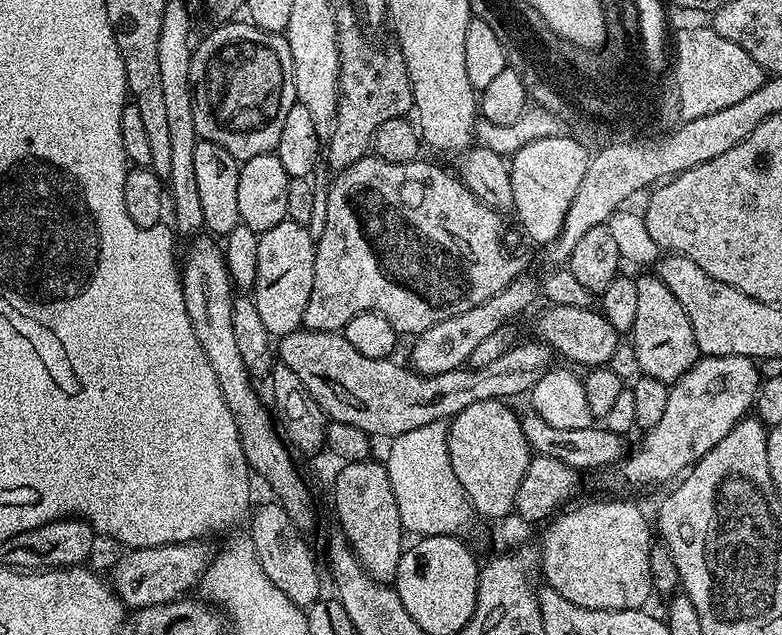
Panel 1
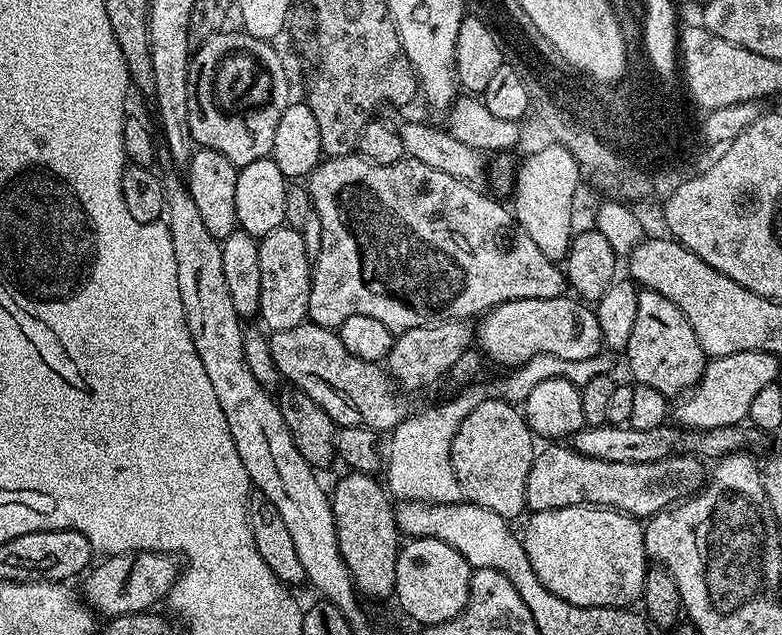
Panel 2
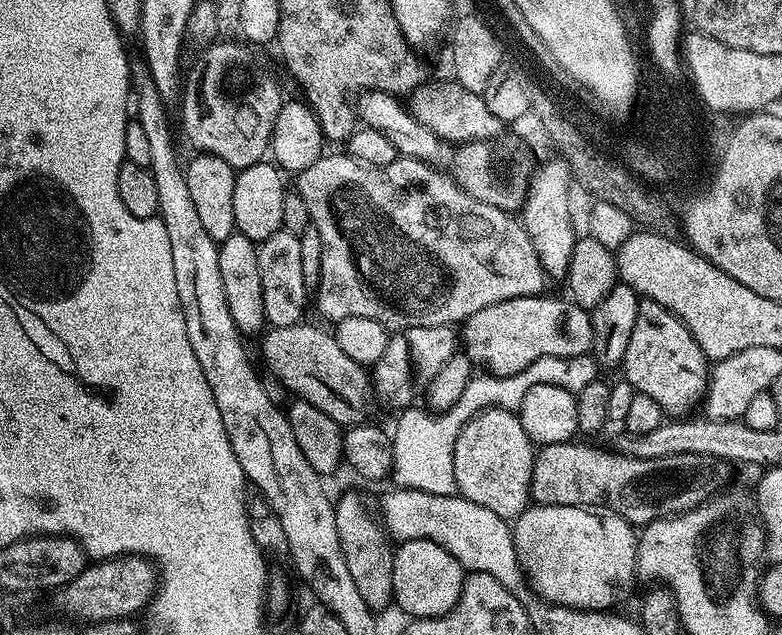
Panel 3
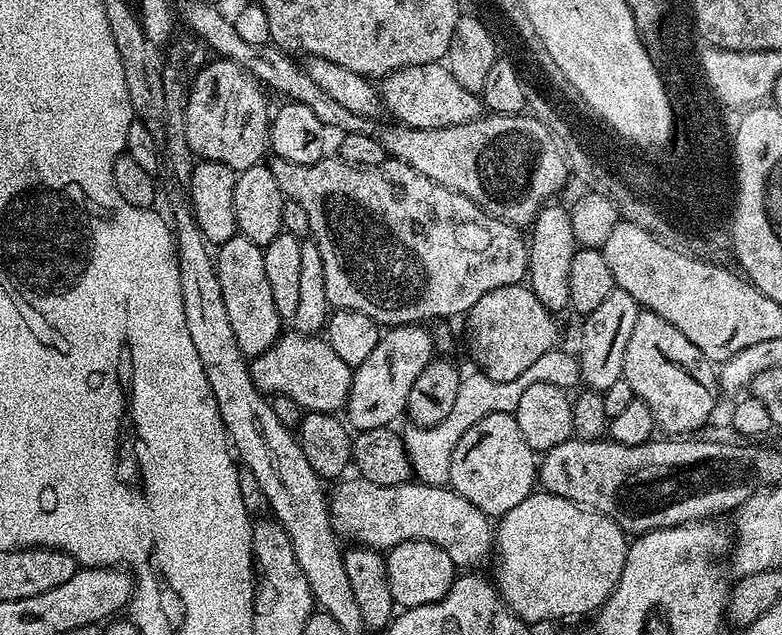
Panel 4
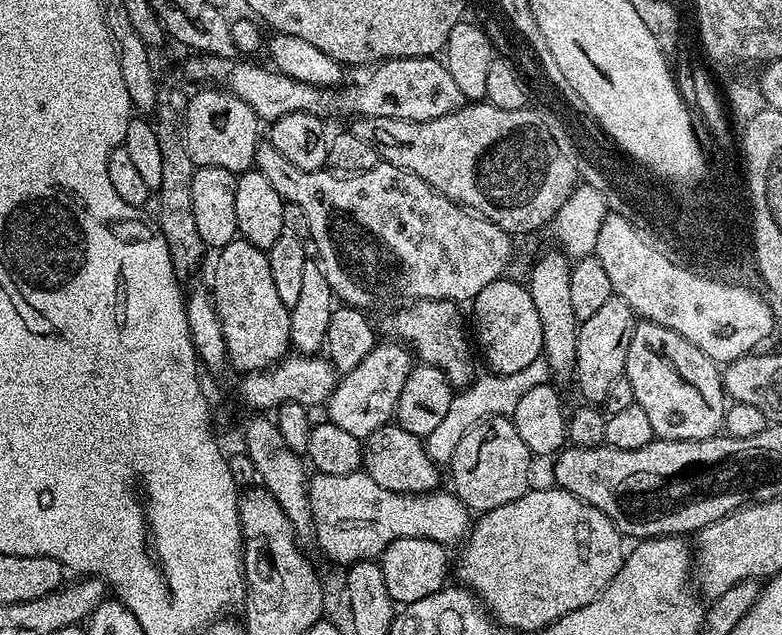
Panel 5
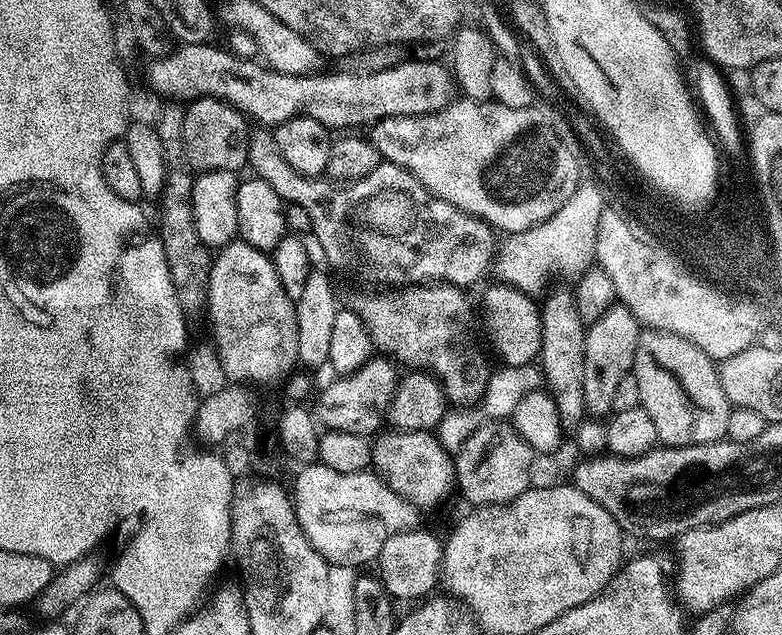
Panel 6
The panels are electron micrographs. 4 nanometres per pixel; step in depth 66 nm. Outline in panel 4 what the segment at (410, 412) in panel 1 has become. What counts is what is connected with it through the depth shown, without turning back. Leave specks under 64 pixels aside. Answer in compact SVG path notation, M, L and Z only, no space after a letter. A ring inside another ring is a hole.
M295 330L285 331L265 352L251 357L248 369L258 391L292 398L304 412L333 414L348 403L354 371L353 365L342 362L342 358L334 354L327 339Z

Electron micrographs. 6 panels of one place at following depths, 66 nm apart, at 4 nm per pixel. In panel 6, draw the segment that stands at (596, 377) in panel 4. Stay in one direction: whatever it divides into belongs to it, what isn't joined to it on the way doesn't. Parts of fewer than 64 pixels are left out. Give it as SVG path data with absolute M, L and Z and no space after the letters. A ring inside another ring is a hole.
M613 306L597 320L587 325L584 334L584 365L582 366L582 398L589 417L604 418L612 412L614 389L624 376L632 371L636 344L640 341L642 326L628 308Z

